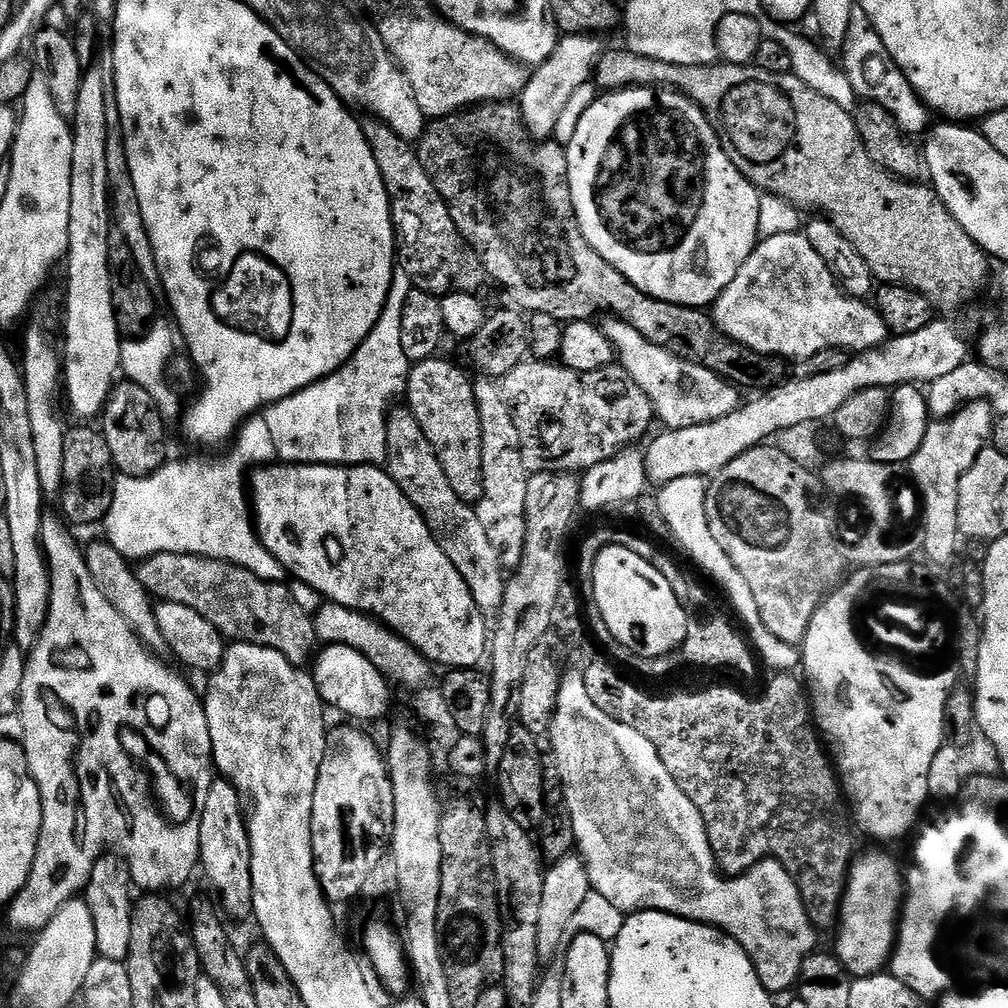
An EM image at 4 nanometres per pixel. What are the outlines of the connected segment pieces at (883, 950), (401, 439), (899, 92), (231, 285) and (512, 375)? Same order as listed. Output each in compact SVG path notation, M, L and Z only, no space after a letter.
M864 852L851 861L840 897L834 955L849 977L874 976L885 971L898 936L902 868L884 852Z
M407 406L395 408L387 413L387 474L420 511L430 534L438 542L438 546L442 546L442 554L446 554L446 558L454 562L454 570L462 574L462 582L466 582L477 608L481 613L495 614L500 610L506 583L506 572L500 563L500 554L494 546L490 546L490 538L486 538L486 529L482 522L478 522L475 507L454 494L454 486L450 486L446 479L446 474L426 434L422 434L422 426L418 426L412 409Z
M856 5L851 10L846 42L840 51L840 62L859 99L882 105L889 110L905 135L920 136L927 131L930 124L927 105L910 86L904 72L890 58L889 51L882 45L882 40L872 27L866 12Z
M241 250L232 259L232 265L222 270L222 275L212 284L208 284L208 296L204 304L208 304L208 313L216 319L220 332L227 330L236 336L246 337L250 342L258 342L258 346L266 352L284 348L284 344L288 344L288 336L292 336L292 324L296 324L296 288L292 288L287 270L280 268L273 256L258 250Z
M525 362L520 364L514 370L507 372L502 378L502 391L504 399L508 402L508 407L512 409L512 417L518 426L518 434L520 435L520 453L524 459L524 466L529 473L533 472L570 472L573 474L583 474L588 469L593 468L598 462L608 459L610 456L616 455L622 448L635 445L636 440L643 441L649 435L648 427L654 424L654 413L652 404L646 398L644 391L640 389L636 383L628 377L628 373L619 366L609 366L602 370L594 370L593 372L575 372L564 367L559 362Z

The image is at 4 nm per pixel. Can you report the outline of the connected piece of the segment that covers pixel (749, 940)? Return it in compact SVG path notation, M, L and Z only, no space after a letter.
M565 671L560 677L556 689L556 708L552 712L552 724L548 727L546 740L552 743L552 760L556 763L553 764L554 770L560 775L560 787L565 804L563 804L563 807L574 826L576 848L589 874L591 891L602 894L602 898L614 902L614 906L618 906L618 910L625 914L633 912L668 912L672 916L681 916L699 924L711 924L713 928L719 928L721 932L726 933L730 938L734 938L740 943L742 950L746 950L746 954L767 992L773 994L788 992L797 987L804 957L811 956L813 952L817 951L816 935L818 935L818 930L808 919L808 912L800 898L800 891L794 882L794 878L790 878L788 871L771 858L759 860L753 868L741 872L738 876L729 878L722 874L716 866L716 859L706 834L704 819L698 814L698 808L694 806L694 802L690 802L690 798L686 798L686 794L678 786L678 782L674 782L670 770L666 770L666 766L662 766L662 758L658 758L658 754L654 750L654 742L650 742L650 738L644 737L643 734L638 734L638 730L610 718L610 714L606 714L606 710L598 710L598 706L594 706L594 702L590 702L590 694L586 694L586 682L579 671Z

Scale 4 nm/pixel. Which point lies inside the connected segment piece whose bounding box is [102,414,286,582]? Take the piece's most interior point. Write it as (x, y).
(198, 506)

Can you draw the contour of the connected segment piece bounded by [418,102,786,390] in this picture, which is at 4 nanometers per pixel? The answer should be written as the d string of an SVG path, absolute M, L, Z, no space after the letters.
M487 102L477 104L475 107L465 108L459 112L452 112L448 116L433 119L420 135L418 151L426 174L430 174L430 178L434 182L438 194L444 199L446 206L450 210L450 218L454 218L454 226L458 226L462 238L478 254L480 265L484 268L485 277L491 283L493 280L498 287L504 288L505 294L508 295L507 303L515 306L521 313L531 314L537 312L538 314L550 314L550 318L554 318L555 320L571 322L574 320L592 320L596 318L599 312L608 312L604 314L611 314L615 319L626 322L634 330L638 330L638 334L642 334L642 338L654 342L654 346L662 346L662 350L666 350L670 354L674 354L686 362L694 362L698 366L702 366L706 370L718 374L723 380L728 381L729 384L735 386L737 389L756 388L759 384L764 384L763 386L775 386L785 379L786 373L784 373L783 368L785 365L779 359L762 358L760 353L750 350L746 345L729 340L728 336L722 334L719 328L716 327L713 317L701 309L687 308L674 302L662 302L658 298L647 296L645 292L638 290L638 286L631 284L618 270L614 270L614 266L610 266L610 262L603 260L592 249L590 242L586 242L586 238L582 234L582 230L578 226L576 215L574 214L572 195L568 189L568 154L565 145L555 142L534 142L528 134L528 128L524 125L524 119L520 117L519 107L515 103Z

